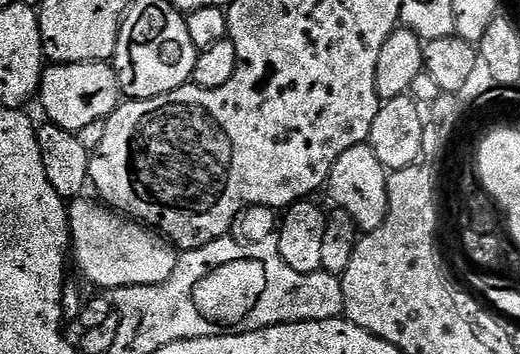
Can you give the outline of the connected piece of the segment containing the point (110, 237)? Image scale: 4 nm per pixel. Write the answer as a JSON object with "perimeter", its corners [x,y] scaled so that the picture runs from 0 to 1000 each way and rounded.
{"perimeter":[[[146,559],[129,590],[135,619],[140,718],[158,777],[179,802],[206,816],[246,816],[256,808],[308,805],[338,763],[342,706],[312,661],[248,613],[238,613],[204,576]]]}

